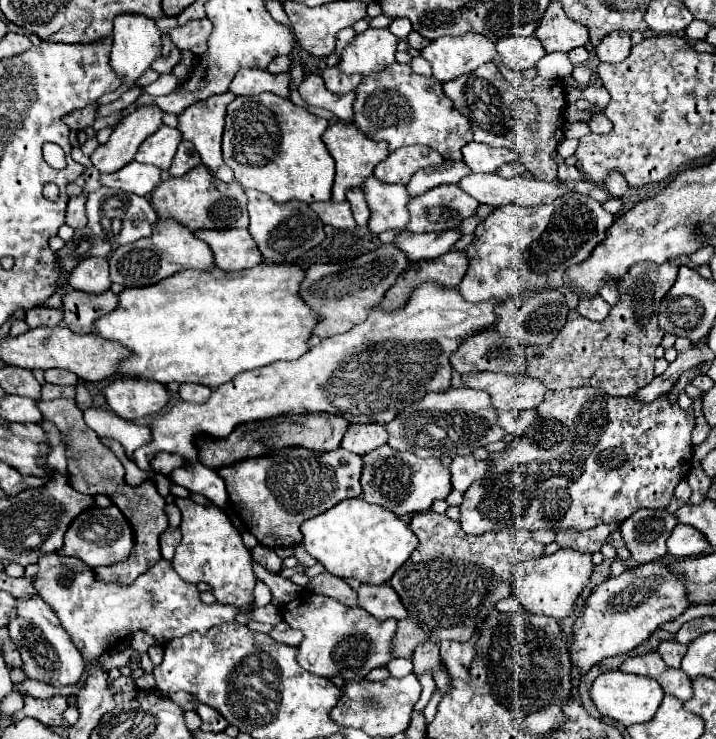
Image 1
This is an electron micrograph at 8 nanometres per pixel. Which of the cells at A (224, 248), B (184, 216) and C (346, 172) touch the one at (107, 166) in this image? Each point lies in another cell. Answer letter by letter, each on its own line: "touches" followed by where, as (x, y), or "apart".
A: apart
B: apart
C: apart

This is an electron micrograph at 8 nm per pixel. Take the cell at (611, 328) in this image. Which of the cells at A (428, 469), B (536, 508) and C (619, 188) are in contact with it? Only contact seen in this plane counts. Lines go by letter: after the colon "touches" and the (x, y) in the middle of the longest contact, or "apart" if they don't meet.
A: apart
B: touches (592, 387)
C: apart

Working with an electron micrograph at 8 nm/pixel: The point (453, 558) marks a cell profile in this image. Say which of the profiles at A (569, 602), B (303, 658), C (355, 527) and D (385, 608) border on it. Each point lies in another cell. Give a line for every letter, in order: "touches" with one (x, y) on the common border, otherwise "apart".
A: touches (511, 583)
B: touches (393, 639)
C: touches (410, 554)
D: touches (401, 601)

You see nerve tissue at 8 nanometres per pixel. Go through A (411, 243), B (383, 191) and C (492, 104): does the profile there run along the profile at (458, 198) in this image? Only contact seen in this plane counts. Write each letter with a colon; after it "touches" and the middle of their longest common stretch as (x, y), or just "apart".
A: touches (430, 232)
B: touches (409, 213)
C: apart

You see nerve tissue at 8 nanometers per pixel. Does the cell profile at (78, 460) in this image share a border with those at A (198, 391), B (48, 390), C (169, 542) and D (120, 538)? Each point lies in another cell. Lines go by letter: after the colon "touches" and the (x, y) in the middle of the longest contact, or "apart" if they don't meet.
A: apart
B: touches (57, 398)
C: touches (159, 543)
D: touches (133, 538)

